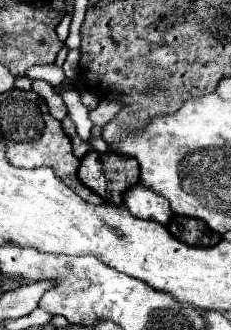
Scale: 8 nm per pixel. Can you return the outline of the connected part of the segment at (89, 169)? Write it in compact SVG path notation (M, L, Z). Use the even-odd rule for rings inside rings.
M92 149L82 159L78 179L108 203L122 205L124 191L140 181L140 167L132 157Z

